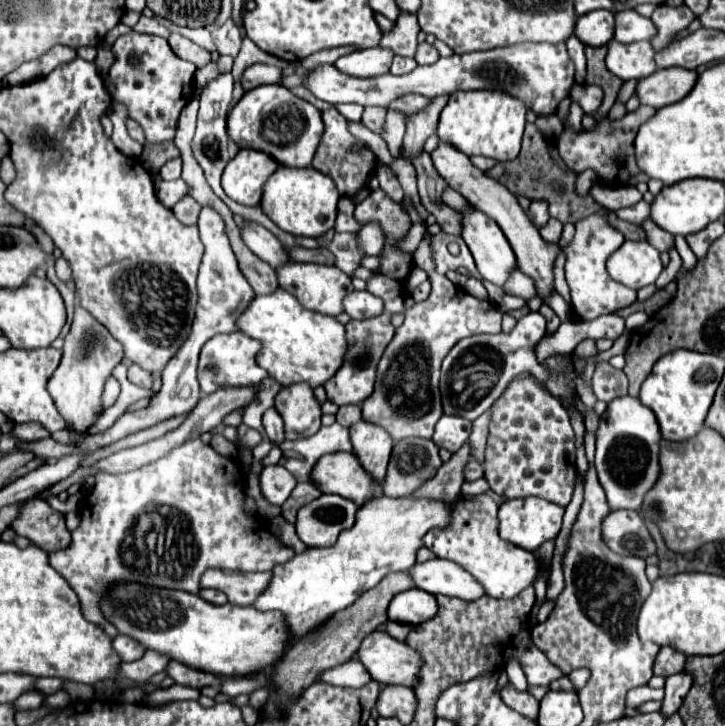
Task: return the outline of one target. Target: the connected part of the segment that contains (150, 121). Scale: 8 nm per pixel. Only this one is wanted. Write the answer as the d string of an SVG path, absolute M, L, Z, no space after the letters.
M131 30L119 36L113 44L115 62L109 70L109 80L115 84L115 100L121 100L129 108L129 116L139 122L145 132L145 144L163 144L175 138L177 118L183 106L191 100L187 96L193 90L195 66L193 62L175 56L165 38L149 36Z

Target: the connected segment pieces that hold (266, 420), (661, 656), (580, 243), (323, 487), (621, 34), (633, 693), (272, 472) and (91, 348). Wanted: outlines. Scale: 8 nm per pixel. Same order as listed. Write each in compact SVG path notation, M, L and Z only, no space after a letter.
M269 408L265 414L263 414L263 426L267 430L267 436L271 438L271 442L279 444L283 442L283 418L279 416L277 408Z
M663 646L655 658L655 666L653 666L653 674L657 676L671 676L671 674L679 674L685 670L685 662L687 656L671 646Z
M593 214L585 220L579 220L575 224L575 236L573 240L563 248L565 252L565 278L571 290L571 302L573 310L581 320L593 320L601 314L615 312L619 308L629 306L635 302L637 292L621 282L615 282L607 272L607 258L625 242L623 234L611 228L603 214Z
M353 452L321 456L313 468L313 484L323 494L339 494L357 502L357 506L383 496L383 484L357 462Z
M623 10L615 14L615 40L621 44L633 44L641 40L651 40L657 34L653 22L635 10Z
M639 686L629 690L627 694L627 706L629 708L637 708L649 700L663 700L663 690L653 690L649 686Z
M271 464L265 466L261 476L259 476L261 494L263 498L275 506L283 506L285 500L289 498L291 490L295 488L297 480L281 466L281 464Z
M77 304L71 330L65 336L61 364L47 384L47 390L55 400L59 414L71 424L69 426L71 430L85 432L95 422L95 416L101 412L103 384L111 376L111 370L121 362L121 358L123 358L121 344L109 334L109 330L105 330L105 326L101 326L93 318L89 310Z

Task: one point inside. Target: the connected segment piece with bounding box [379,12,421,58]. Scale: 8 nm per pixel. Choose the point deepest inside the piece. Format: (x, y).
(402, 39)

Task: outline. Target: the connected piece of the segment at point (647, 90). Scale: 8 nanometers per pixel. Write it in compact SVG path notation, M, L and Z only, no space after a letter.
M663 68L637 82L635 94L641 104L663 108L679 102L695 86L697 72L681 68Z

